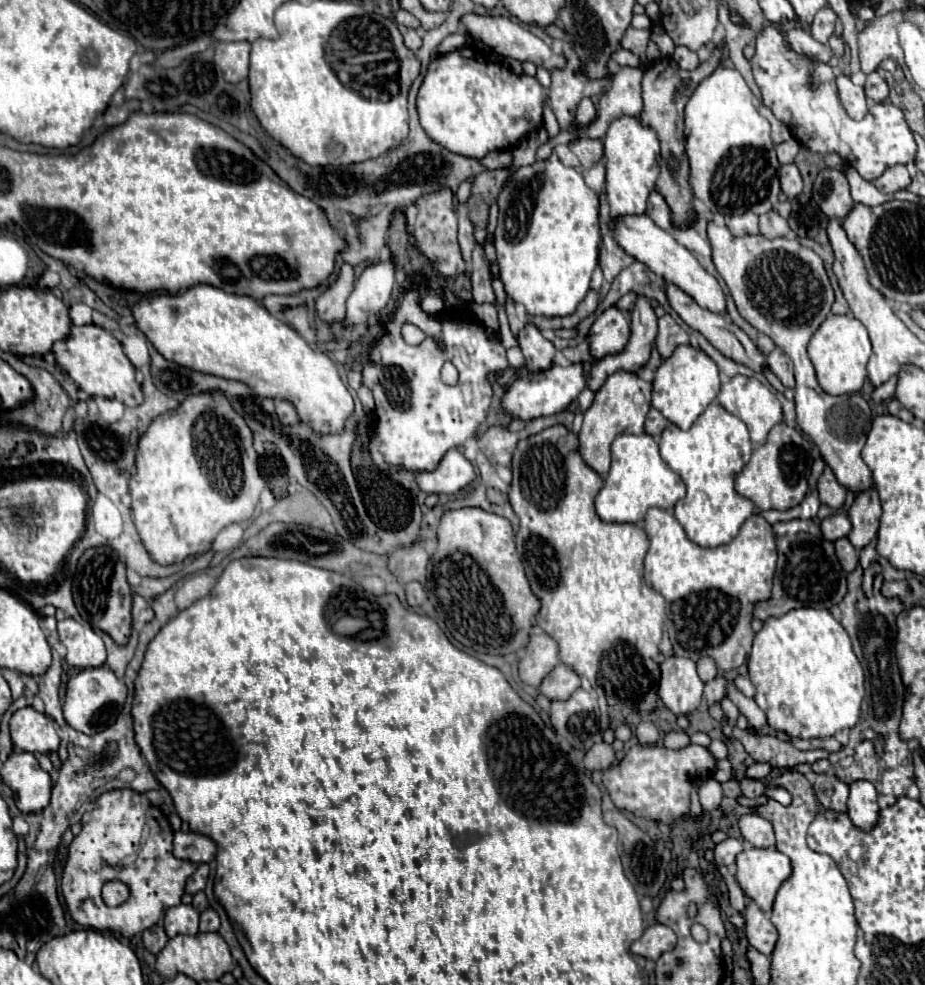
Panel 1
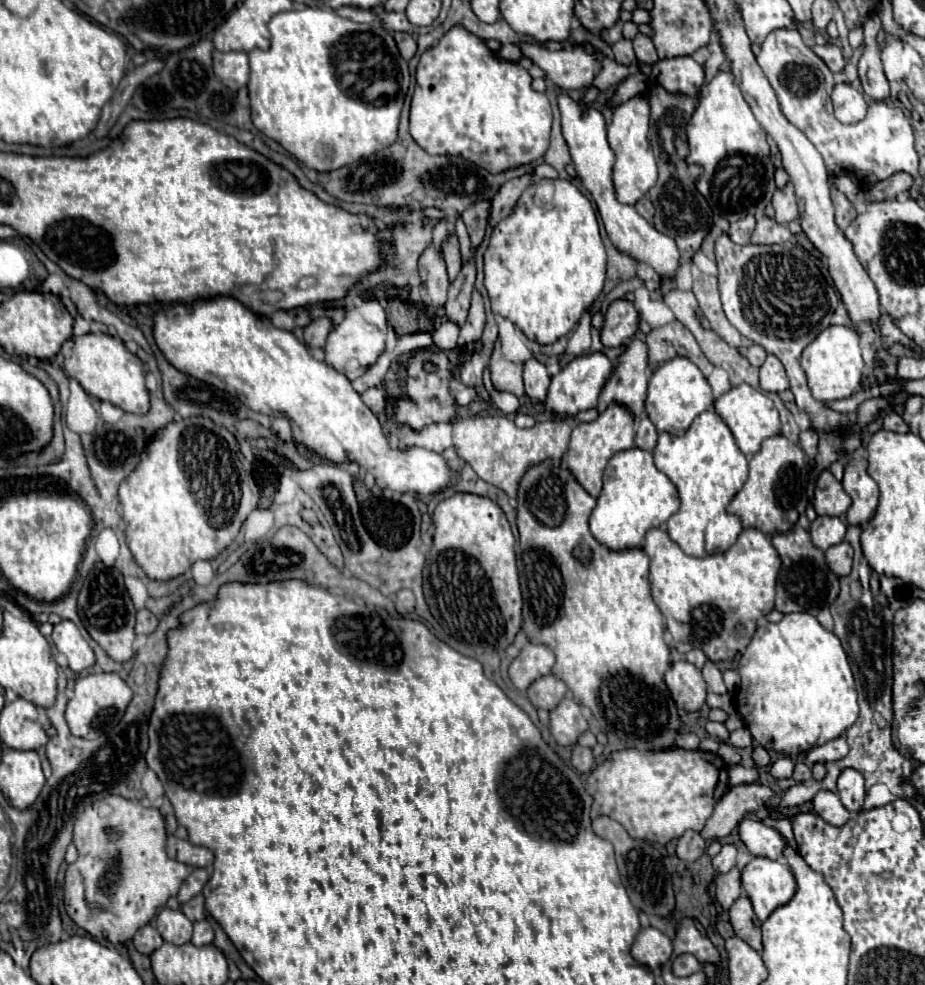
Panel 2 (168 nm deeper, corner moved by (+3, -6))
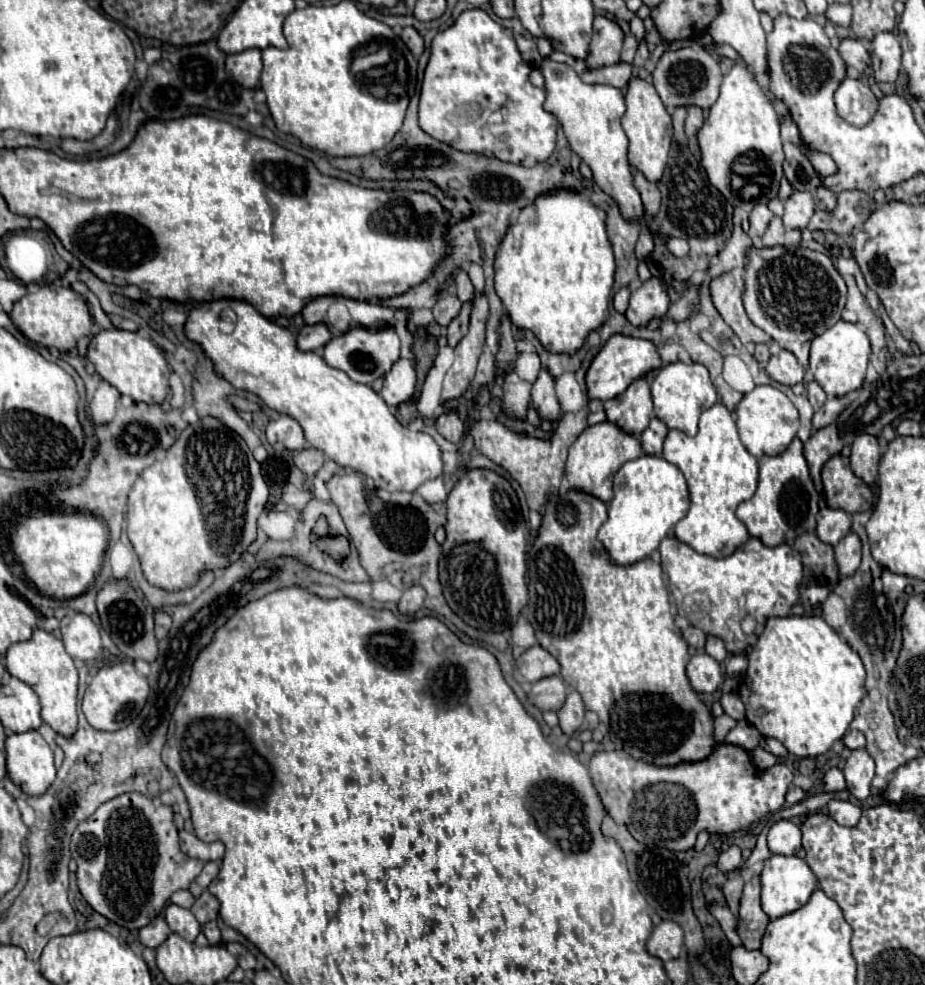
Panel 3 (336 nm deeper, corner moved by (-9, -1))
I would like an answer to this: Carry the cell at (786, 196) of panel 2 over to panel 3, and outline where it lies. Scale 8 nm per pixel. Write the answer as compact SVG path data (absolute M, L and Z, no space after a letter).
M794 190L792 196L784 202L784 208L786 208L786 212L784 212L782 220L784 220L784 226L788 226L788 228L804 230L806 224L808 224L808 220L814 214L812 196L806 190L802 190L802 192Z

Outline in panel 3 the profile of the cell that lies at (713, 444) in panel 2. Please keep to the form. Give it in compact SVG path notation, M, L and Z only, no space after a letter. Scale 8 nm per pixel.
M724 404L704 410L694 438L680 430L670 430L662 456L682 470L690 490L690 510L674 528L676 538L700 554L712 554L716 558L732 554L750 538L744 522L734 514L736 506L752 498L758 484L758 458L742 444L732 412Z

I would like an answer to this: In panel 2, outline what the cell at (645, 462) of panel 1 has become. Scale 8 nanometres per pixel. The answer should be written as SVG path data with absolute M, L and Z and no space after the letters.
M632 447L616 453L604 471L604 489L590 515L592 535L610 551L640 547L648 529L662 527L680 507L674 483L656 469L652 453Z

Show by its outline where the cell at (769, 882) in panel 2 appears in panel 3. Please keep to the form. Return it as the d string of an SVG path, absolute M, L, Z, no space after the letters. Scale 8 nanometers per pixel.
M776 854L770 856L764 862L760 882L762 882L762 910L772 920L802 908L808 902L808 898L814 892L814 888L816 888L816 876L808 868L808 864L798 856L776 856Z

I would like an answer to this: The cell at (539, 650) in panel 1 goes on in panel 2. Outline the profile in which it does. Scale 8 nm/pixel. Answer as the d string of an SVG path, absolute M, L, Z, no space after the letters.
M528 643L520 655L510 663L508 677L516 689L526 691L530 683L550 673L554 665L554 653L544 645Z

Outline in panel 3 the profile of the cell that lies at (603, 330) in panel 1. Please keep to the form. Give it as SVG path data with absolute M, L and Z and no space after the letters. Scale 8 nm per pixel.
M650 278L630 294L626 318L632 326L646 326L652 318L662 318L670 306L670 298L660 278Z

